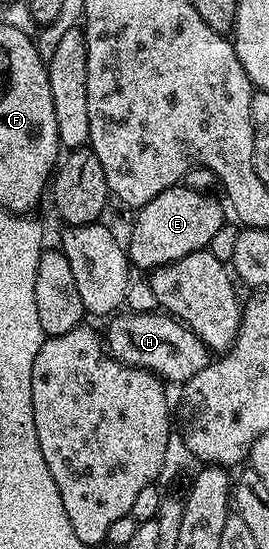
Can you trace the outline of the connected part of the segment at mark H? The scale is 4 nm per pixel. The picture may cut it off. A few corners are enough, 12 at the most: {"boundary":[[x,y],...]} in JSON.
{"boundary":[[163,311],[121,312],[106,348],[165,383],[205,369],[210,350]]}

